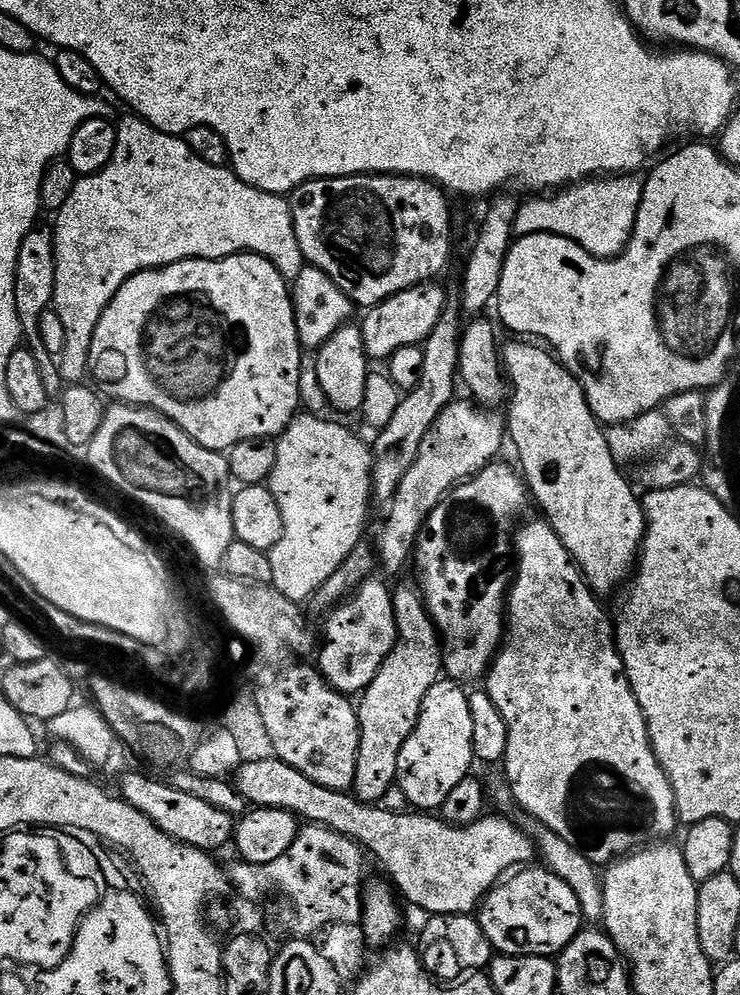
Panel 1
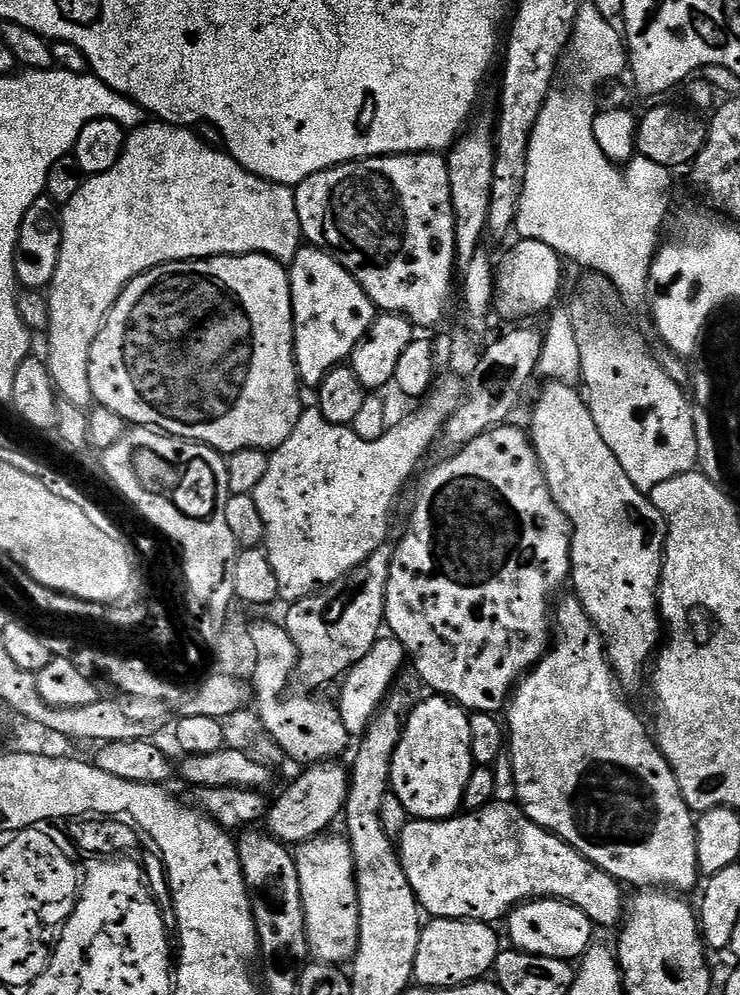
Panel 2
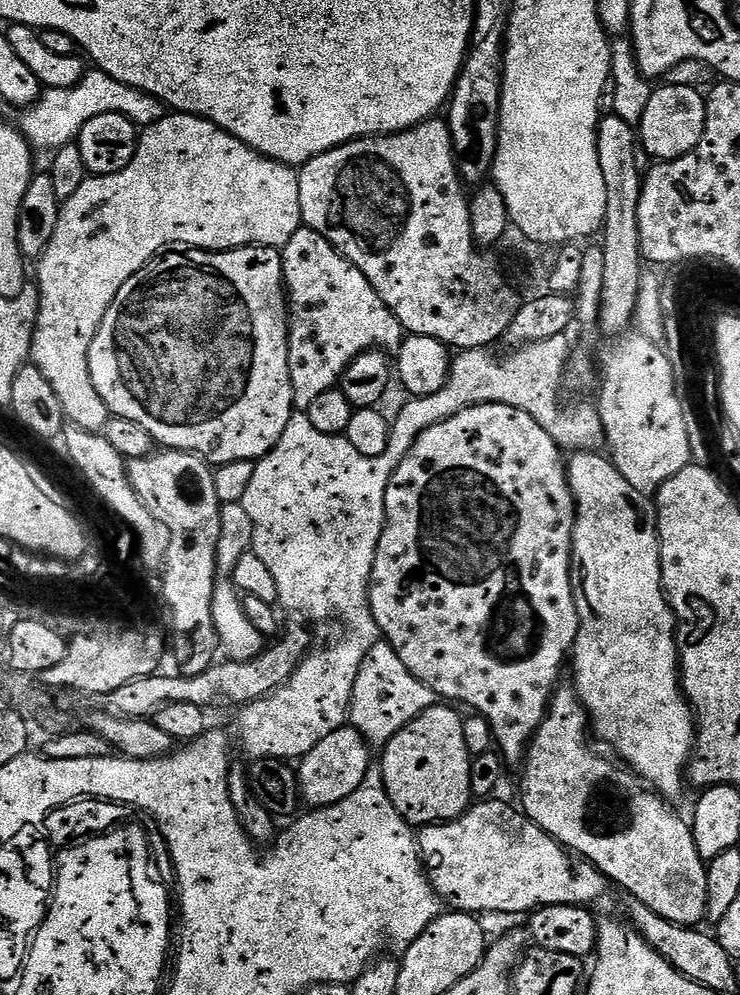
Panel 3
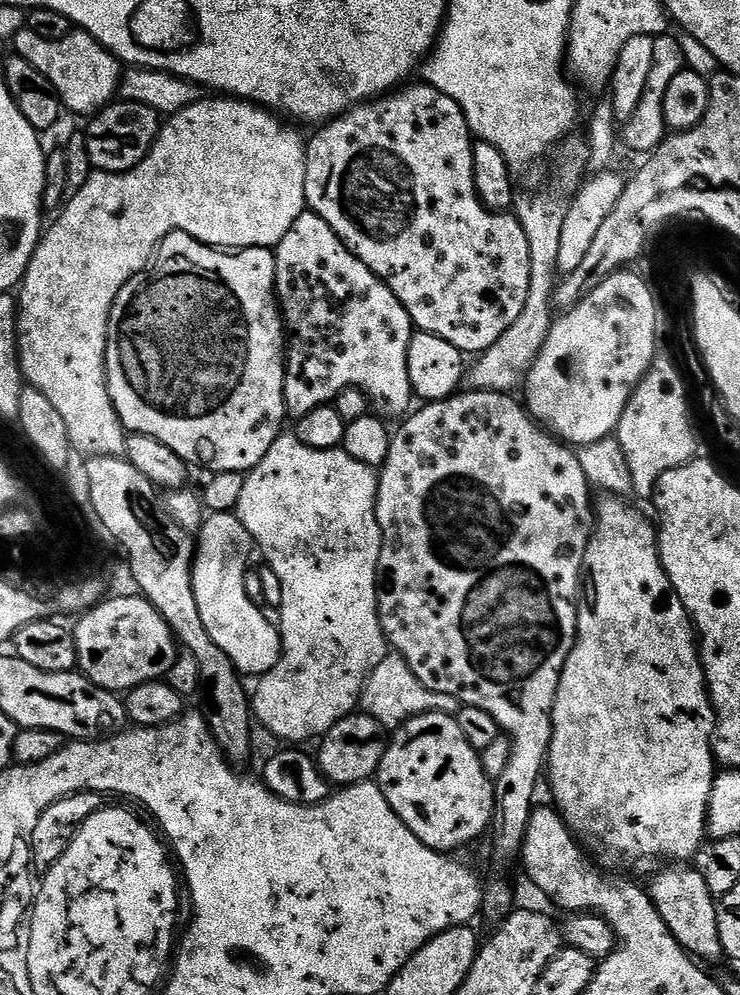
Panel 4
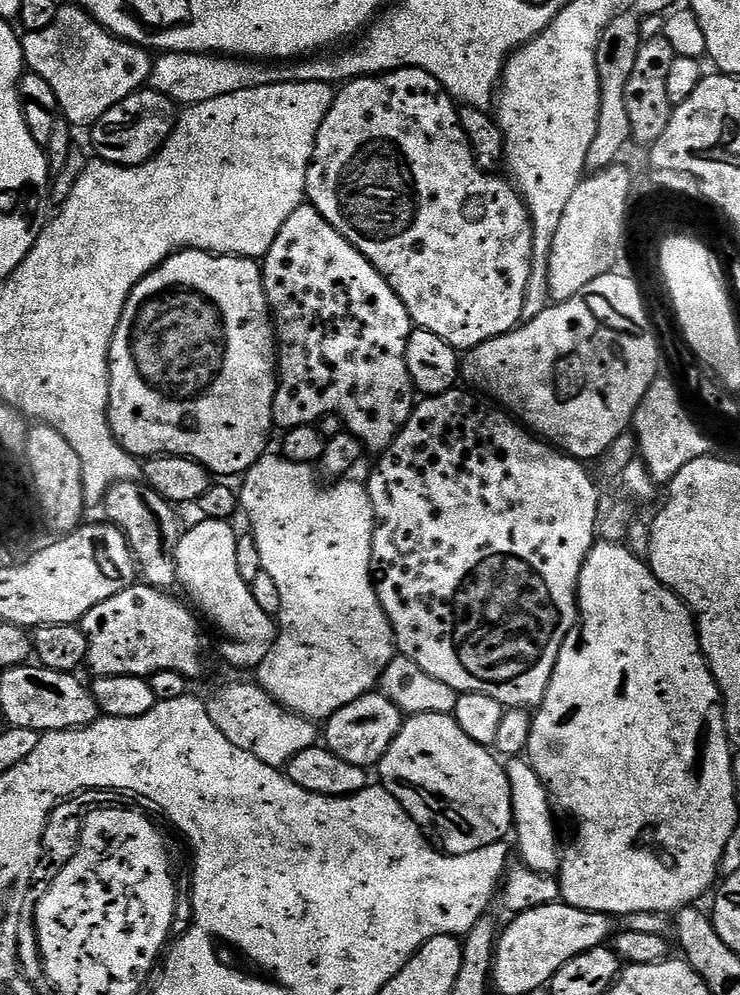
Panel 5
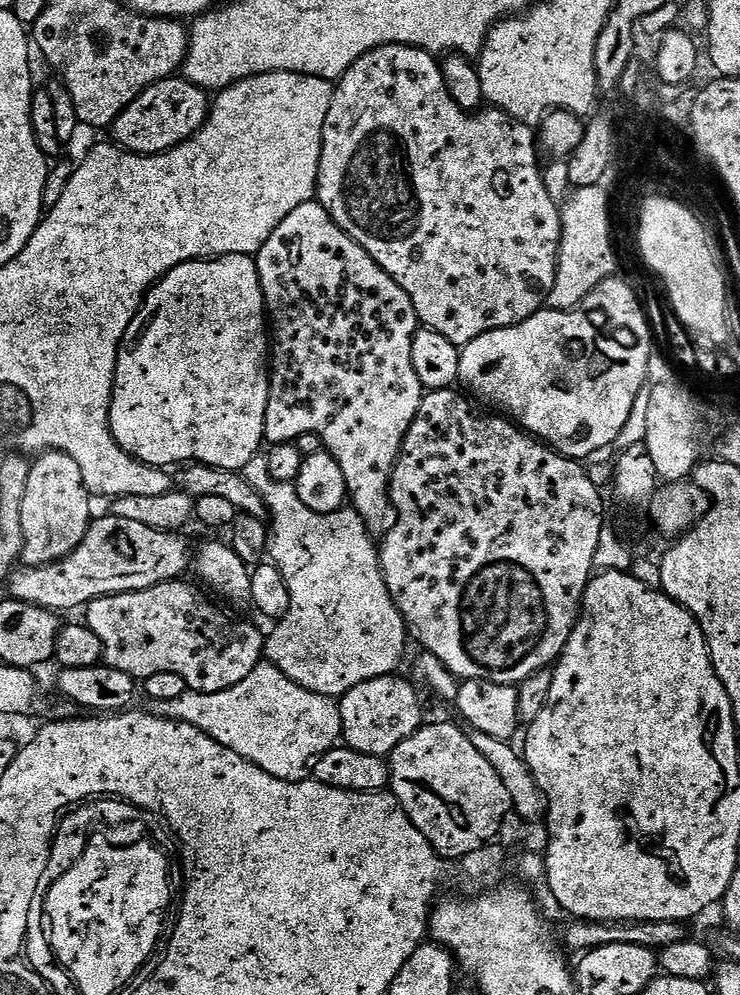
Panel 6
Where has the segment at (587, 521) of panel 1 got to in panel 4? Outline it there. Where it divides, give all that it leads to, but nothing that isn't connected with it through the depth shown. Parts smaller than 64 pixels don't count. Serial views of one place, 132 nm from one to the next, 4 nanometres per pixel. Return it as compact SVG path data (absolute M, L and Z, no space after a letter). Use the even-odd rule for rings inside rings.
M608 496L594 508L592 535L588 538L582 557L582 595L576 610L576 641L572 643L564 669L560 672L552 707L552 740L548 743L546 784L552 787L552 796L556 799L554 804L560 815L589 849L601 844L604 848L625 848L632 856L661 856L664 862L688 862L695 857L696 851L706 840L708 799L712 778L718 771L712 755L712 701L704 678L704 665L700 662L692 620L684 609L684 603L676 597L670 578L660 564L657 529L653 525L651 528L647 518L628 503L627 499Z

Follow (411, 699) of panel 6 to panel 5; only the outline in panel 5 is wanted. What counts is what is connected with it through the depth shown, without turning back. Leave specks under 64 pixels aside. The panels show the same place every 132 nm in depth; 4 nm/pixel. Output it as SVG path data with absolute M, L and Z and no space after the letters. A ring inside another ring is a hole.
M373 690L367 692L362 698L342 706L342 710L334 713L323 725L322 740L331 752L338 754L338 758L342 758L342 762L350 762L350 766L368 770L371 769L371 764L372 767L379 765L386 750L400 733L401 723L400 708L394 706L394 702L390 702L390 698Z

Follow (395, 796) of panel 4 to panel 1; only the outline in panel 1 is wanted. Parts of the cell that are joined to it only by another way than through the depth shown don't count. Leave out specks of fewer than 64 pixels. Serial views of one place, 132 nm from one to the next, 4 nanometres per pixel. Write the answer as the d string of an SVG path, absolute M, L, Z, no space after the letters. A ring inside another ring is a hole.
M441 678L426 694L422 702L422 710L418 718L418 726L414 726L414 734L406 738L406 746L402 746L402 754L398 754L398 774L396 784L400 786L409 805L416 810L439 810L442 802L446 802L446 794L462 782L473 771L474 757L474 721L470 718L469 693L464 692L465 685L451 678Z

